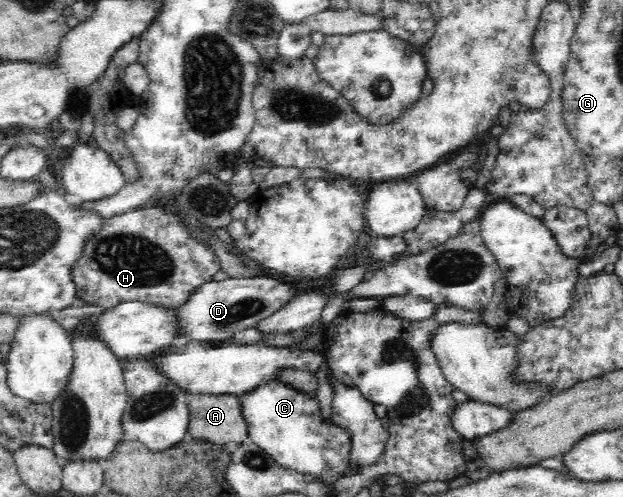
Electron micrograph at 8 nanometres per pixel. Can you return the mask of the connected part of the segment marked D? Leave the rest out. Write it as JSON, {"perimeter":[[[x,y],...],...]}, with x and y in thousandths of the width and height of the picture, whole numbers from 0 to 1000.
{"perimeter":[[[433,555],[369,557],[326,571],[302,604],[299,620],[287,626],[294,668],[303,684],[319,684],[335,694],[369,690],[379,670],[408,660],[409,652],[454,624],[486,592],[469,569],[449,567]]]}

